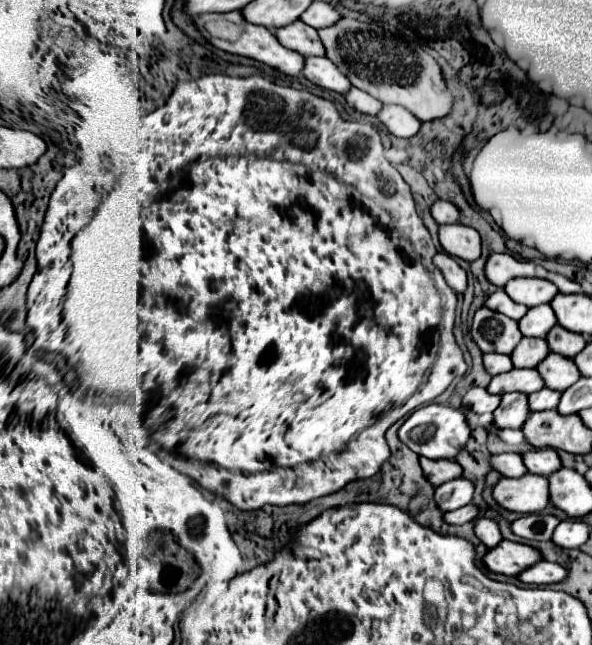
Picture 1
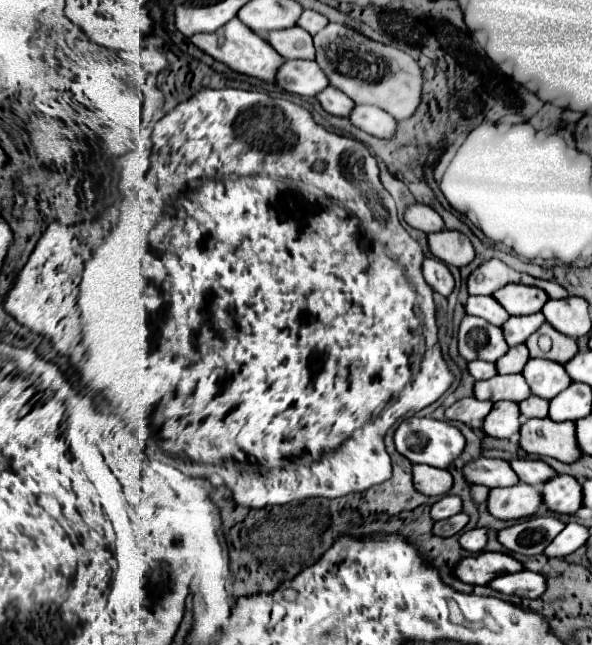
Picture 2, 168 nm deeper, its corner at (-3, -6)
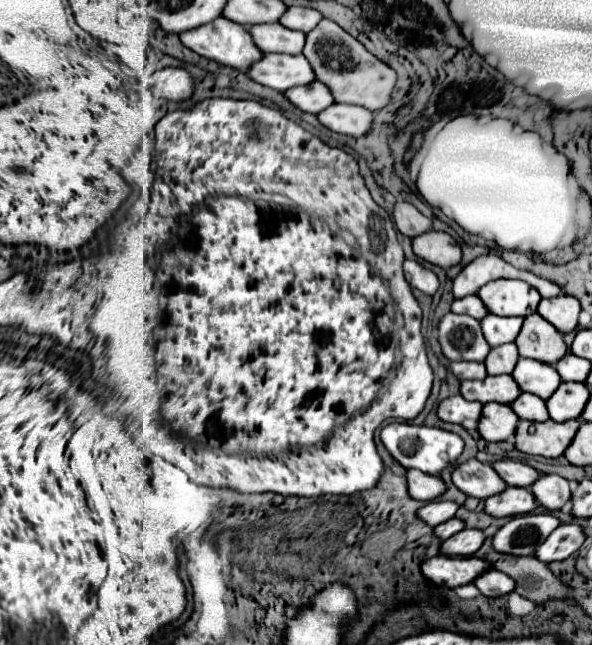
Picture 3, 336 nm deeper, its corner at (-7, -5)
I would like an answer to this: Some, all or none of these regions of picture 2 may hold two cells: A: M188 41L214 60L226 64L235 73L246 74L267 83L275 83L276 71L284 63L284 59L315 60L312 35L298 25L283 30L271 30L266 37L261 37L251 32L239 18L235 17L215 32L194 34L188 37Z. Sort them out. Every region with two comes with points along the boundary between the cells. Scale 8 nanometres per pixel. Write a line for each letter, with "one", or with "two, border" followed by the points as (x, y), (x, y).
A: two, border (265, 37), (265, 41), (283, 59)

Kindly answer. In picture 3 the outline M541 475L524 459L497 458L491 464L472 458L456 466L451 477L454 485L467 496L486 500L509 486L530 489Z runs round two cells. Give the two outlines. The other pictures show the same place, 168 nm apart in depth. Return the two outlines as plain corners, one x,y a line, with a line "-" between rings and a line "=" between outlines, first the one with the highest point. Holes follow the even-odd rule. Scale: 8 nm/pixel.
476,458
456,466
451,477
460,491
478,499
486,500
509,487
506,481
498,476
491,463
483,463
=
497,458
491,465
494,467
495,472
498,472
498,476
502,477
502,480
506,481
509,486
530,489
531,485
534,485
534,482
543,475
524,459

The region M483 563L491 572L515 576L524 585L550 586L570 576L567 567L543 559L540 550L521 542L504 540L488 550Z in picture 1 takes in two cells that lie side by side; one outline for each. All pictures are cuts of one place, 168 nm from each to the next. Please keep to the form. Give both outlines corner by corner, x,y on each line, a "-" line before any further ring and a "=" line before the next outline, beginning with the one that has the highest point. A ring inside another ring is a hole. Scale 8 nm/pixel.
503,539
488,550
482,561
491,572
518,578
519,574
543,560
540,550
534,546
=
544,559
542,562
534,564
531,569
527,569
522,574
519,574
518,579
525,586
550,586
566,580
568,576
570,576
570,571
567,567

